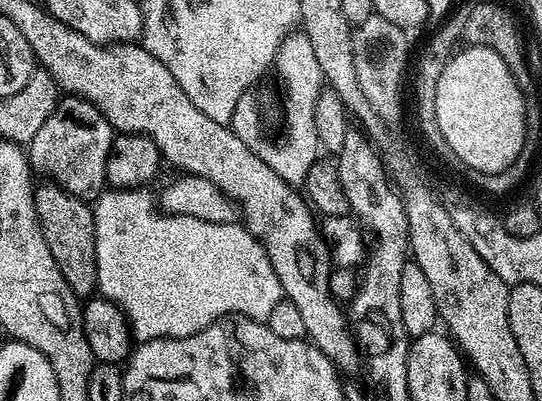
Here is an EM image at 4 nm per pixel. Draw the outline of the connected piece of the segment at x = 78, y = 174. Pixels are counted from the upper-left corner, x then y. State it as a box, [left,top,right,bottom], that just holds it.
[26,96,113,199]

